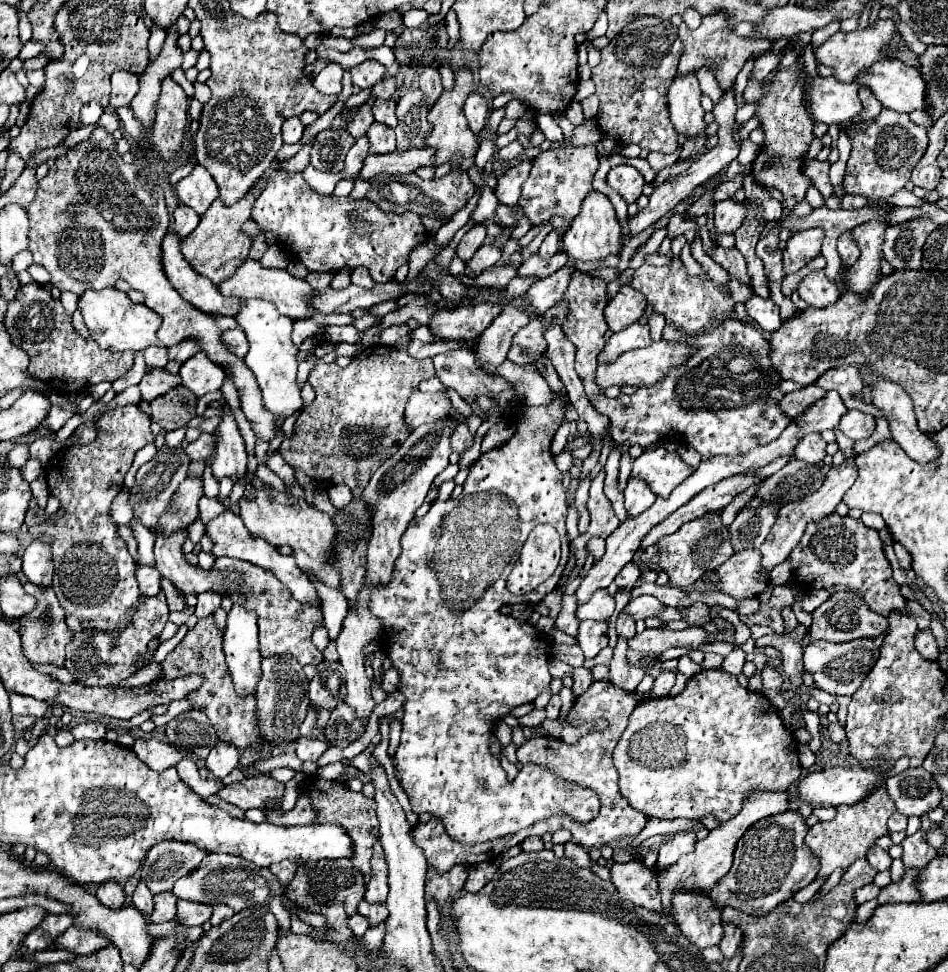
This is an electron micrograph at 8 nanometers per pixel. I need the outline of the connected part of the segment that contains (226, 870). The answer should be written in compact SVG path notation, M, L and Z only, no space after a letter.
M208 853L206 859L202 859L198 869L194 869L190 875L174 883L172 891L178 899L200 901L206 905L224 903L224 905L230 905L234 911L242 911L242 909L270 911L272 915L276 915L278 927L282 931L290 929L290 915L286 907L282 907L284 883L268 867L254 867L254 863L246 863L246 859L238 859L236 855Z

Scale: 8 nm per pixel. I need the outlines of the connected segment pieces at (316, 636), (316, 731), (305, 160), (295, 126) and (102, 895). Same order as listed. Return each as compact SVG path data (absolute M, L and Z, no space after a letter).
M322 626L315 629L312 633L311 641L320 652L323 652L329 642L329 636L326 628Z
M310 705L310 707L308 707L308 715L306 715L306 719L300 723L300 733L302 733L304 737L306 737L306 735L314 735L316 739L322 739L322 741L328 743L328 747L332 747L330 739L326 739L326 735L322 735L322 727L316 725L316 717L318 717L318 711Z
M308 143L306 147L302 147L302 151L300 153L296 153L292 159L288 159L288 161L274 161L272 163L272 167L270 169L274 169L274 167L282 167L282 169L286 169L286 171L304 171L308 165L310 165L310 147L312 147L312 143Z
M290 117L284 121L284 125L282 125L284 143L298 143L302 139L302 133L304 133L304 125L302 125L300 117Z
M118 883L98 885L96 897L104 907L110 907L110 909L120 909L124 905L124 901L126 901L126 895L124 895L124 891L122 891L122 887Z

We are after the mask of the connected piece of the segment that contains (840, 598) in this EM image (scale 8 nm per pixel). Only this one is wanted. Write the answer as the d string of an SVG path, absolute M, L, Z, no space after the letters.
M838 591L832 593L828 601L824 601L814 613L812 613L812 625L810 625L810 639L818 641L832 641L832 643L844 643L858 637L878 637L880 633L888 633L888 621L886 617L870 611L866 603L862 603L862 597L854 595L854 591Z

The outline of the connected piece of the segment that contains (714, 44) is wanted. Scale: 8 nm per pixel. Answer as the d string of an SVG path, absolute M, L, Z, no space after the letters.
M718 13L708 15L702 19L702 25L698 29L689 29L685 23L678 27L678 37L684 43L684 51L682 51L680 63L678 63L678 73L686 73L686 71L698 69L702 65L716 67L716 79L718 79L720 89L728 89L734 83L734 79L736 79L738 71L742 69L742 65L746 63L746 59L752 55L768 53L774 43L770 39L744 37L744 45L742 45L742 37L738 37L734 33L736 23L730 23L730 19L726 19L726 25L724 25L722 17L726 17L726 15L718 15Z

